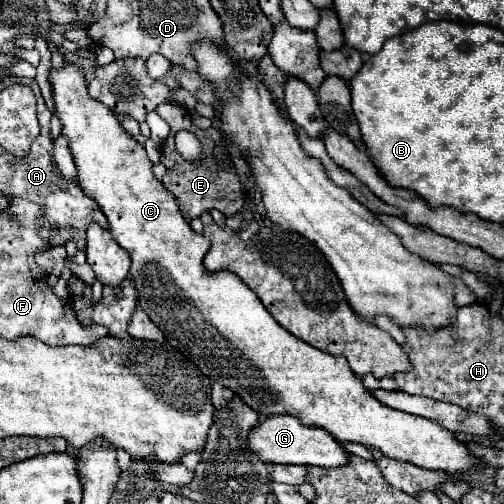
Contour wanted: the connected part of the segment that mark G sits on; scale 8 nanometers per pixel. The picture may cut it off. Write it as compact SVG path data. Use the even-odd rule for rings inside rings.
M271 416L251 430L251 450L267 464L305 464L321 468L339 468L349 462L349 452L327 430L303 426L295 416Z

